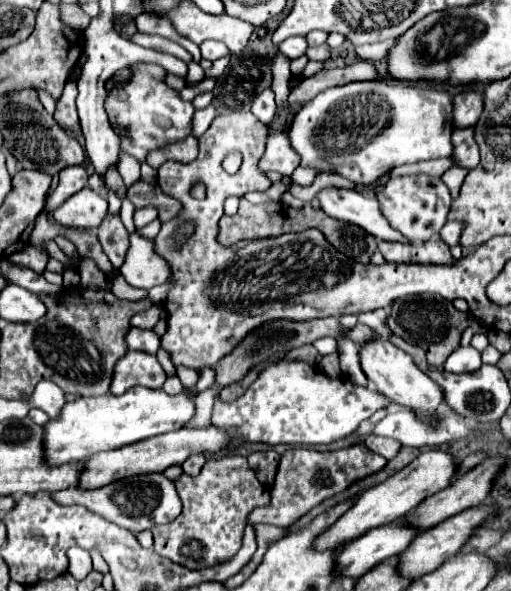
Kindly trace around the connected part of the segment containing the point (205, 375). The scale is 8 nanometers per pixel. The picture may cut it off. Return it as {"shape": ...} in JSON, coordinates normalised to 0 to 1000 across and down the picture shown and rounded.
{"shape":[[[399,623],[399,626],[391,626],[387,633],[391,633],[387,650],[384,650],[387,663],[391,663],[391,660],[403,660],[403,657],[411,657],[411,653],[419,650],[419,623]]]}

